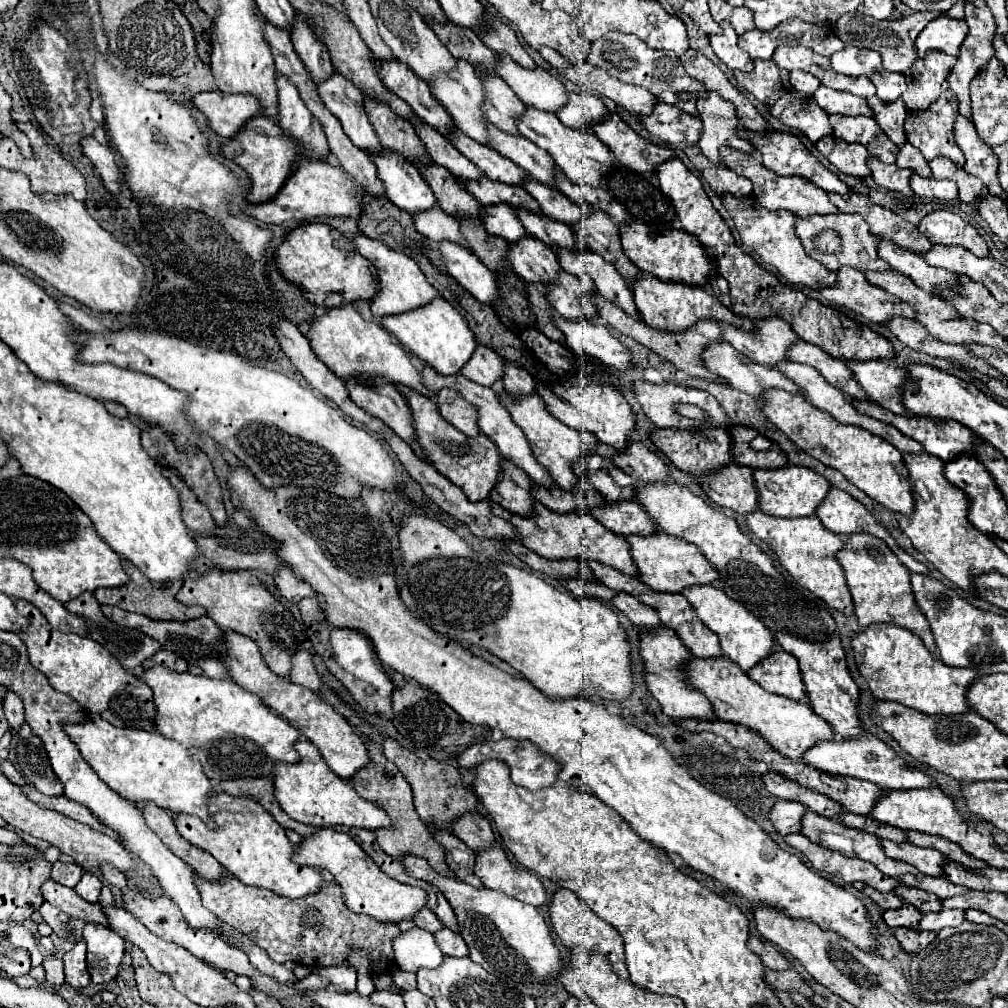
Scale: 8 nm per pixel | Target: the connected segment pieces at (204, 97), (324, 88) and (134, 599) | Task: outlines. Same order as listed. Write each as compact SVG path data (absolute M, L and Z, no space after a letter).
M219 91L197 93L191 103L203 113L213 133L231 139L249 117L259 113L259 101L253 95L225 95Z
M331 73L317 85L325 107L341 121L347 137L363 151L383 151L363 109L363 93L341 73Z
M123 561L123 569L129 575L129 583L123 587L113 587L113 589L95 589L93 595L101 605L115 605L123 611L131 611L131 613L141 613L147 615L151 619L163 619L163 621L189 621L189 619L199 619L203 617L207 611L203 607L189 607L179 603L177 599L173 599L173 591L167 585L161 583L153 583L147 581L147 577L143 577L143 573L139 573L139 569L135 569L135 565L131 565L129 561Z

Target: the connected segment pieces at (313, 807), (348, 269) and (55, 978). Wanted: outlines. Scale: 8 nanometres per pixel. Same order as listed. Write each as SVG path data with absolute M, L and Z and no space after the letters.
M303 739L295 743L295 751L301 755L299 763L277 763L273 771L273 787L275 787L275 799L281 805L281 809L295 821L313 825L313 827L335 827L335 825L347 825L347 827L365 827L365 829L379 829L391 825L391 819L387 817L385 809L379 805L373 805L371 801L357 795L351 781L337 777L323 757L319 755L317 747Z
M307 223L289 231L285 241L275 249L275 265L279 273L289 283L295 283L311 303L325 309L353 303L357 299L369 301L377 293L375 267L355 253L351 239L323 223Z
M45 957L43 967L47 971L47 981L53 987L59 987L65 983L64 965L61 959L57 957Z

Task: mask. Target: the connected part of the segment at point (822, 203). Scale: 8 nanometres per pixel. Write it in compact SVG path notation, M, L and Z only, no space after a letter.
M723 149L723 159L727 161L727 165L737 173L747 177L753 183L753 195L755 199L769 211L777 211L777 209L785 209L791 211L797 217L813 217L813 215L831 215L831 213L839 213L837 207L829 201L827 193L815 185L807 185L807 181L803 181L801 177L781 177L777 173L771 173L763 163L761 157L757 153L757 157L747 157L747 153L737 153L735 149Z

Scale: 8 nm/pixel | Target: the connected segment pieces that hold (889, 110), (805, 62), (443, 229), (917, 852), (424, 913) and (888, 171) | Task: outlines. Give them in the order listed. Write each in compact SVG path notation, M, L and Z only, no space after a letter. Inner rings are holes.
M869 97L867 103L871 105L871 109L875 111L875 121L879 123L879 127L883 129L883 133L897 145L903 147L907 143L905 137L905 129L903 129L903 121L907 115L905 103L901 99L893 101L893 105L887 105L885 101L881 101L879 97Z
M781 45L777 51L775 51L775 57L773 57L775 65L781 67L781 69L787 69L787 71L795 71L795 69L801 69L801 71L809 71L811 65L819 65L823 69L829 69L829 59L827 57L819 57L817 53L813 53L811 49L803 49L803 47L785 47Z
M439 205L427 209L425 213L415 213L413 221L415 221L415 229L421 235L425 235L431 243L449 239L449 241L459 241L459 243L467 245L467 241L463 241L463 237L459 233L459 223L455 221L455 217L445 213Z
M879 839L883 851L887 857L895 859L895 861L903 861L909 863L913 867L917 867L923 875L931 875L931 877L939 877L943 875L943 855L935 853L935 849L923 849L917 845L911 845L909 841L903 843L893 843L887 839Z
M423 907L423 909L419 909L419 911L415 913L413 923L415 923L417 927L421 927L421 929L427 929L429 933L435 933L435 931L439 931L439 929L443 927L443 923L437 921L437 915L431 913L427 907Z
M871 157L867 161L867 167L871 169L875 183L881 185L883 189L897 191L897 193L903 193L903 195L909 195L909 197L913 195L913 191L909 187L909 179L913 175L911 169L899 169L897 165L885 165L875 157Z

